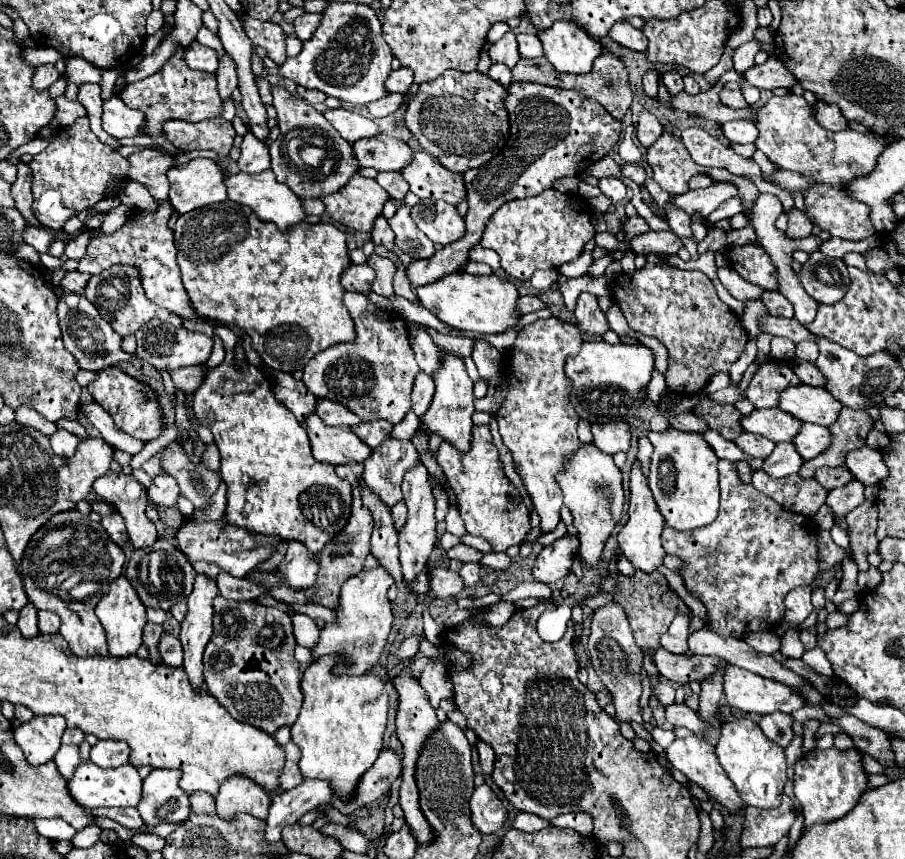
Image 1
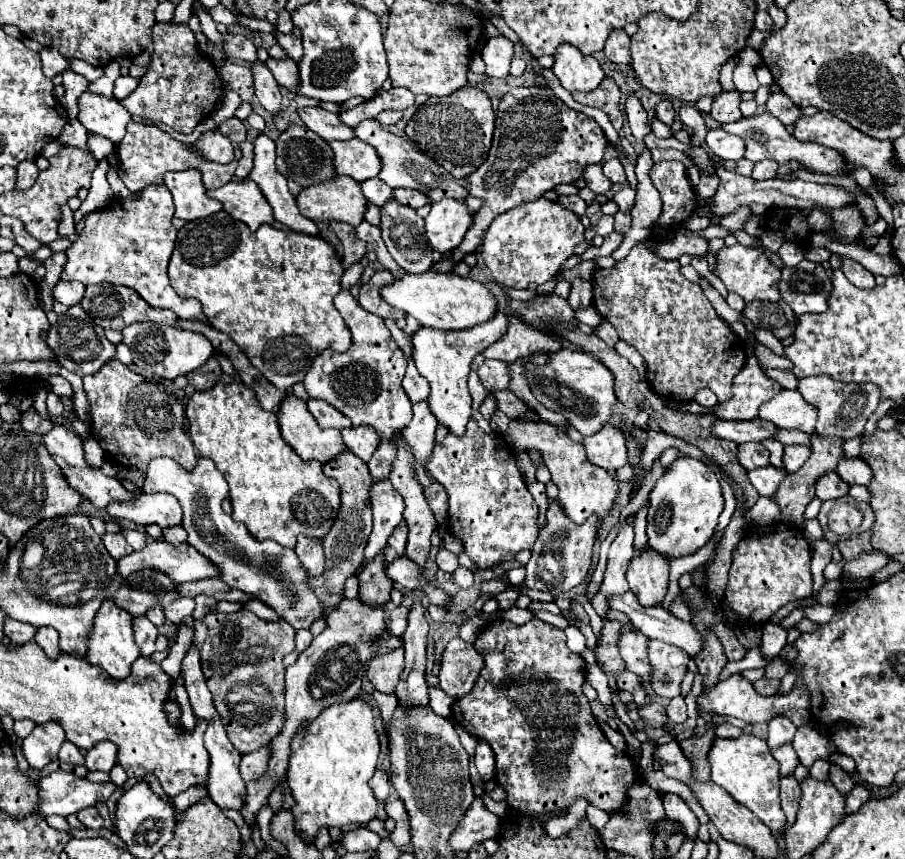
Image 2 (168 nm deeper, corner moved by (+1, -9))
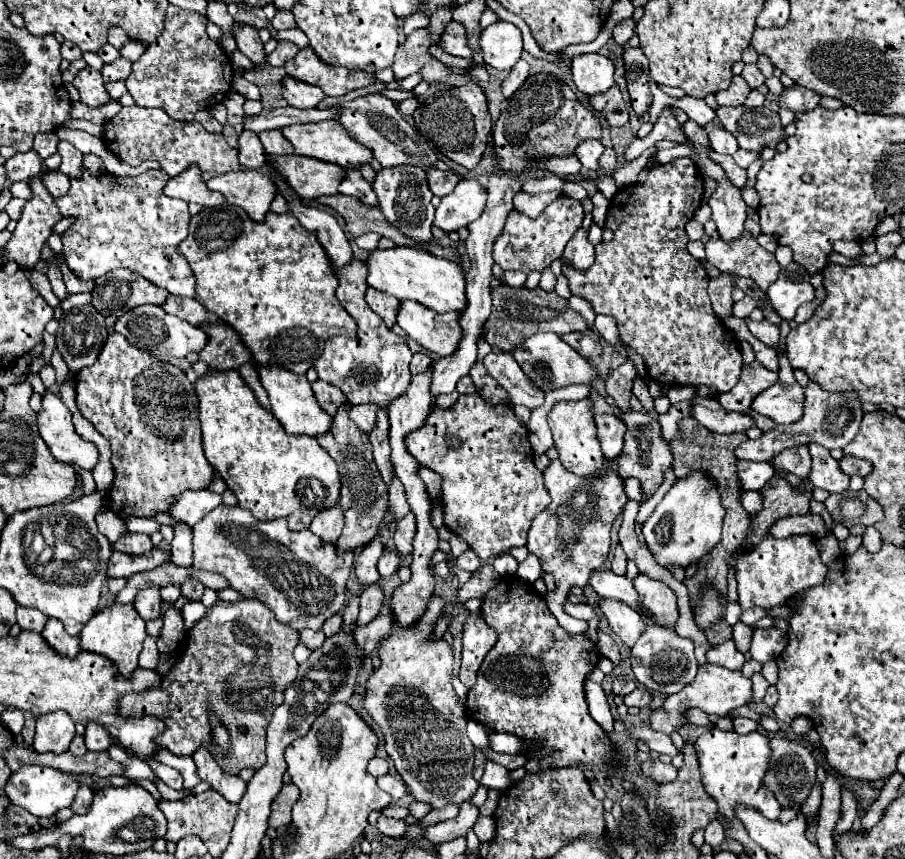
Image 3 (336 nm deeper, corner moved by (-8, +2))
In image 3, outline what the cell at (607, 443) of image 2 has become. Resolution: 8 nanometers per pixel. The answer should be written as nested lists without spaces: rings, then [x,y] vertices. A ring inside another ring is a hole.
[[[596,415],[596,427],[602,453],[610,459],[618,459],[624,447],[624,433],[626,433],[624,423],[614,415]]]

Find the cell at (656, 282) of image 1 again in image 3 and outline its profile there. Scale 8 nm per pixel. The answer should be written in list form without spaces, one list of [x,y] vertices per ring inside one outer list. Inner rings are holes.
[[[688,157],[656,167],[648,173],[644,183],[620,189],[610,201],[604,227],[610,231],[614,229],[614,239],[596,247],[594,265],[586,271],[578,271],[562,259],[562,275],[568,279],[572,295],[586,299],[596,315],[602,313],[616,319],[622,341],[644,357],[646,371],[654,381],[662,385],[706,385],[720,395],[738,383],[742,373],[742,355],[734,335],[720,319],[714,317],[714,309],[706,293],[708,273],[704,265],[686,249],[688,235],[684,227],[702,205],[702,193],[702,175]]]

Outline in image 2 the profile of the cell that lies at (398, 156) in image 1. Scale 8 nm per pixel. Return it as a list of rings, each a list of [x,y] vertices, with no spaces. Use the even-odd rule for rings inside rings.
[[[359,138],[347,142],[329,142],[335,152],[335,170],[337,174],[347,174],[357,182],[375,178],[381,172],[379,156],[371,144],[363,144]]]

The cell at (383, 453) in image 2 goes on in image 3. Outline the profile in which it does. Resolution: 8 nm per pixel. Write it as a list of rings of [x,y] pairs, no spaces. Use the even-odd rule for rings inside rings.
[[[398,477],[392,479],[392,485],[388,489],[388,511],[390,511],[390,515],[392,515],[394,521],[400,521],[410,511],[404,487],[400,485]]]

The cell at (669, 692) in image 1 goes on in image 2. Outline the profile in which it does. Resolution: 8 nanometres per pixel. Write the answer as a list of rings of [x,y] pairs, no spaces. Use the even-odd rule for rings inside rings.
[[[675,696],[673,700],[669,700],[667,704],[667,718],[675,724],[681,724],[687,720],[687,706],[685,706],[685,700],[683,696]]]

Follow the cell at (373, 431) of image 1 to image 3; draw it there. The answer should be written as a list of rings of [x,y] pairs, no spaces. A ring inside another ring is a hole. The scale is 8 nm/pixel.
[[[352,405],[350,407],[350,419],[362,431],[368,433],[376,425],[376,407],[374,405]]]

